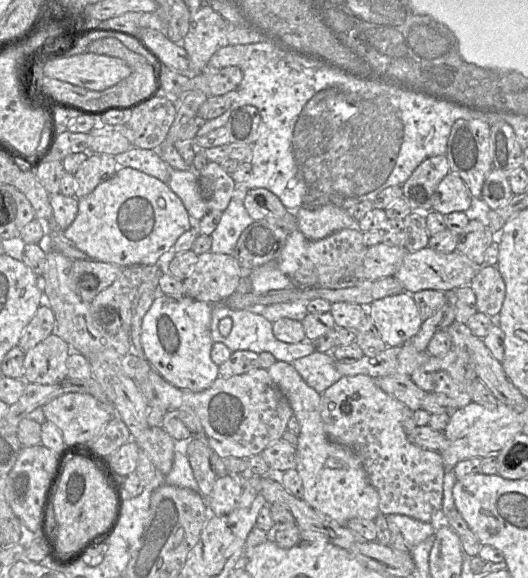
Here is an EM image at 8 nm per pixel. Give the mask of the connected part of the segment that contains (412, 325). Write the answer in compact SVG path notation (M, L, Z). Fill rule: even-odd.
M404 291L376 300L366 310L388 347L409 343L423 322L413 296Z

